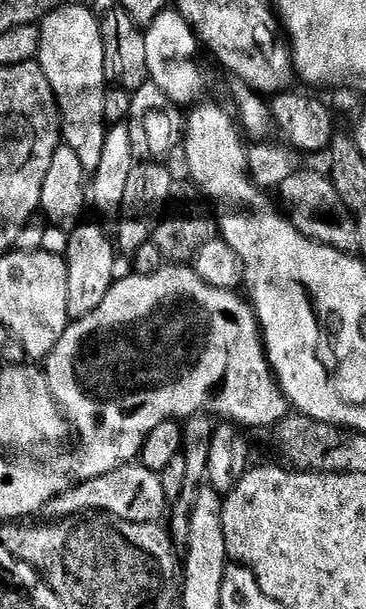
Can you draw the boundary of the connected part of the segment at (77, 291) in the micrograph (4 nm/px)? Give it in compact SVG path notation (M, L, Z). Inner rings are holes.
M81 222L67 233L68 249L62 252L67 269L67 299L66 310L69 321L86 318L86 314L94 314L106 294L110 294L113 284L118 279L116 272L117 246L113 237L100 224Z

